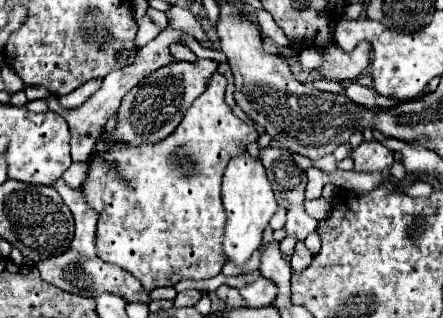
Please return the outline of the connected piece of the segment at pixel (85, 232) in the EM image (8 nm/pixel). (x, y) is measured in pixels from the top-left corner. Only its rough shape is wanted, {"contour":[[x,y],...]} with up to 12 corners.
{"contour":[[61,179],[53,187],[75,217],[71,249],[83,259],[97,257],[97,213],[81,189]]}

